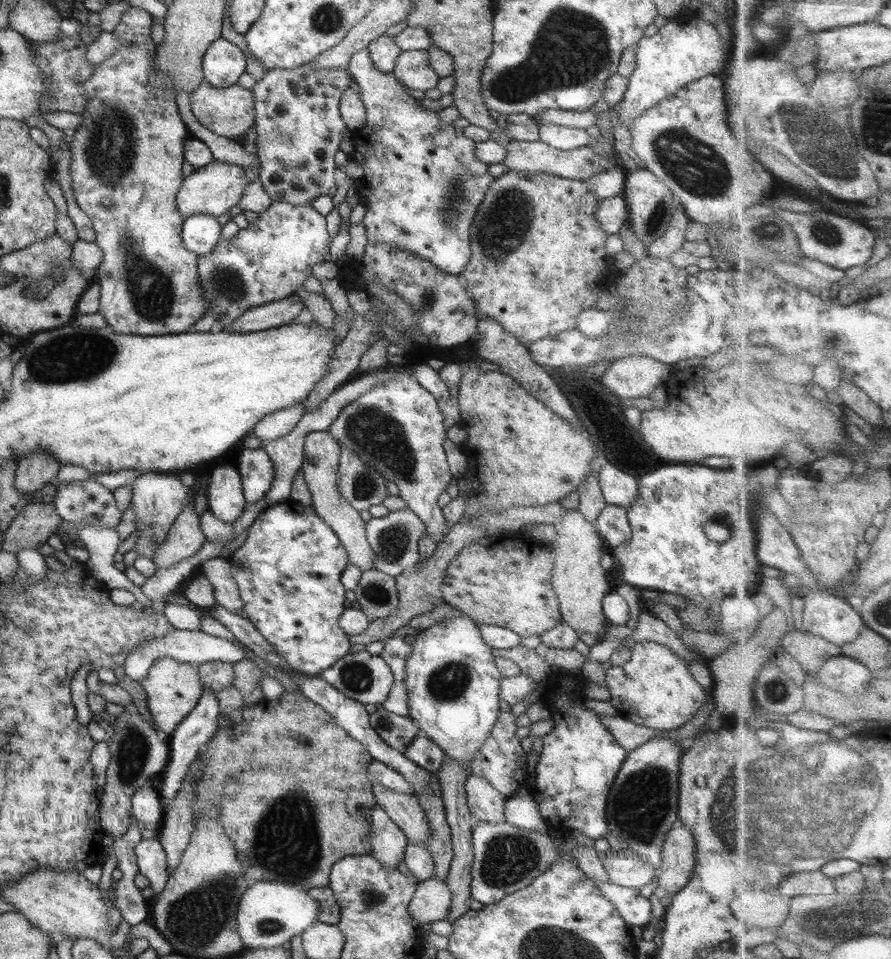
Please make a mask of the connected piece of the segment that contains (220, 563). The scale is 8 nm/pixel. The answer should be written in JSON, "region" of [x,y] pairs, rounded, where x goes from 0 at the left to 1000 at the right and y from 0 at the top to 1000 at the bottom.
{"region":[[[251,580],[231,584],[221,594],[229,599],[240,613],[241,629],[251,632],[259,639],[274,641],[274,628],[269,624],[268,613],[259,600],[259,588]]]}

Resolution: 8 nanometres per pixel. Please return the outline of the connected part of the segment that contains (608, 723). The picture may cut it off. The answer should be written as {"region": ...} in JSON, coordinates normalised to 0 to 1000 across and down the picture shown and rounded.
{"region":[[[671,743],[670,747],[672,748],[675,755],[685,761],[691,775],[695,778],[698,778],[705,785],[725,776],[726,773],[732,771],[732,767],[738,767],[738,765],[747,767],[745,762],[734,763],[734,760],[718,757],[712,753],[701,751],[695,746],[680,747]]]}

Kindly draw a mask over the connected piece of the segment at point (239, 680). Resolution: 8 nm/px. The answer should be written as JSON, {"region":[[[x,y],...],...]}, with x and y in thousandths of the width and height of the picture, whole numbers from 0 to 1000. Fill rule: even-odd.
{"region":[[[272,687],[263,691],[262,717],[265,717],[273,728],[273,737],[281,737],[293,732],[295,727],[290,709],[308,702],[304,698],[296,699],[281,687]]]}

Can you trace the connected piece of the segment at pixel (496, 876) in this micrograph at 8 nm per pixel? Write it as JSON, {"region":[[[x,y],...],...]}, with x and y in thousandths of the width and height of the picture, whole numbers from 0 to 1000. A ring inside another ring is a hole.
{"region":[[[539,857],[530,865],[531,901],[529,903],[529,938],[551,944],[568,933],[590,924],[611,911],[626,895],[624,877],[614,869],[602,865],[586,865],[571,858]]]}

